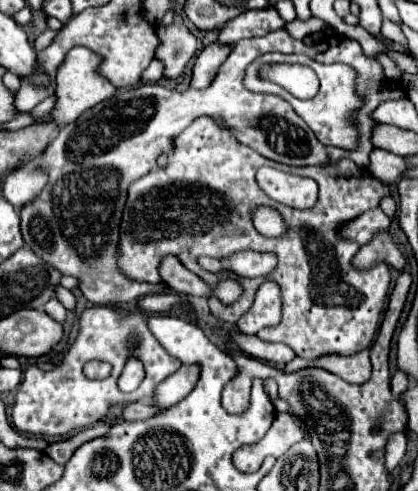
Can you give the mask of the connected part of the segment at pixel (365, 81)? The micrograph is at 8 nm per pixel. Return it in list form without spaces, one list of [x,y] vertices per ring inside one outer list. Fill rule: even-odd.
[[[283,28],[264,37],[242,39],[234,45],[226,63],[218,69],[216,79],[208,89],[170,91],[160,85],[138,85],[124,89],[114,97],[88,109],[76,121],[64,125],[48,149],[38,161],[38,169],[48,173],[48,183],[42,193],[20,209],[22,237],[32,253],[42,257],[48,265],[54,265],[62,275],[76,277],[78,289],[94,305],[126,305],[144,295],[160,293],[160,285],[136,283],[122,277],[116,267],[118,249],[118,223],[126,203],[126,189],[132,181],[144,177],[162,151],[170,151],[174,137],[180,135],[190,121],[200,115],[212,115],[234,137],[258,151],[260,155],[294,167],[308,165],[334,165],[340,159],[350,159],[358,167],[368,167],[368,155],[372,151],[370,131],[374,121],[370,113],[378,103],[400,97],[400,87],[388,85],[382,67],[376,59],[364,57],[358,41],[326,35],[314,45],[292,38]],[[278,51],[285,54],[304,53],[320,63],[346,63],[356,69],[356,95],[362,99],[362,107],[354,113],[354,127],[358,131],[358,147],[348,151],[332,145],[322,145],[306,121],[294,111],[290,103],[274,95],[250,93],[242,85],[244,69],[258,55]]]

